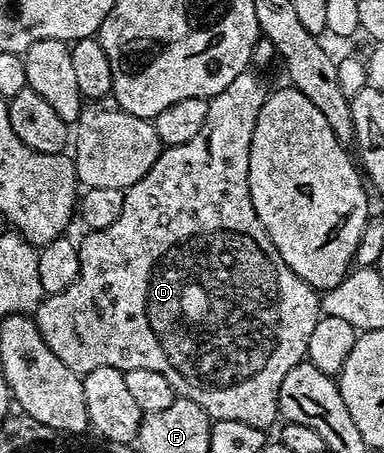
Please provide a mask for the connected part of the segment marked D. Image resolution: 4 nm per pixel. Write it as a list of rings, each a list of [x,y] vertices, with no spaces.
[[[246,70],[239,74],[227,86],[227,90],[219,90],[209,100],[207,122],[195,138],[187,138],[182,144],[170,144],[157,155],[157,161],[135,182],[125,189],[123,210],[111,226],[94,232],[86,231],[85,237],[77,244],[79,272],[75,282],[67,286],[54,296],[45,296],[35,311],[37,329],[47,344],[71,371],[84,374],[111,366],[120,372],[127,370],[155,370],[163,374],[167,382],[176,390],[182,400],[195,402],[209,416],[210,421],[230,420],[231,422],[247,422],[247,426],[268,429],[269,424],[276,425],[279,420],[277,399],[279,386],[283,386],[283,378],[287,378],[287,370],[296,364],[302,363],[307,357],[307,342],[311,342],[311,333],[314,332],[317,321],[321,319],[321,301],[318,289],[303,282],[301,278],[279,258],[267,230],[263,230],[263,222],[259,222],[259,214],[255,214],[255,206],[251,202],[249,189],[249,159],[251,158],[251,138],[255,134],[255,122],[259,122],[259,110],[263,106],[267,95],[267,88],[261,85],[259,77],[253,70]]]

